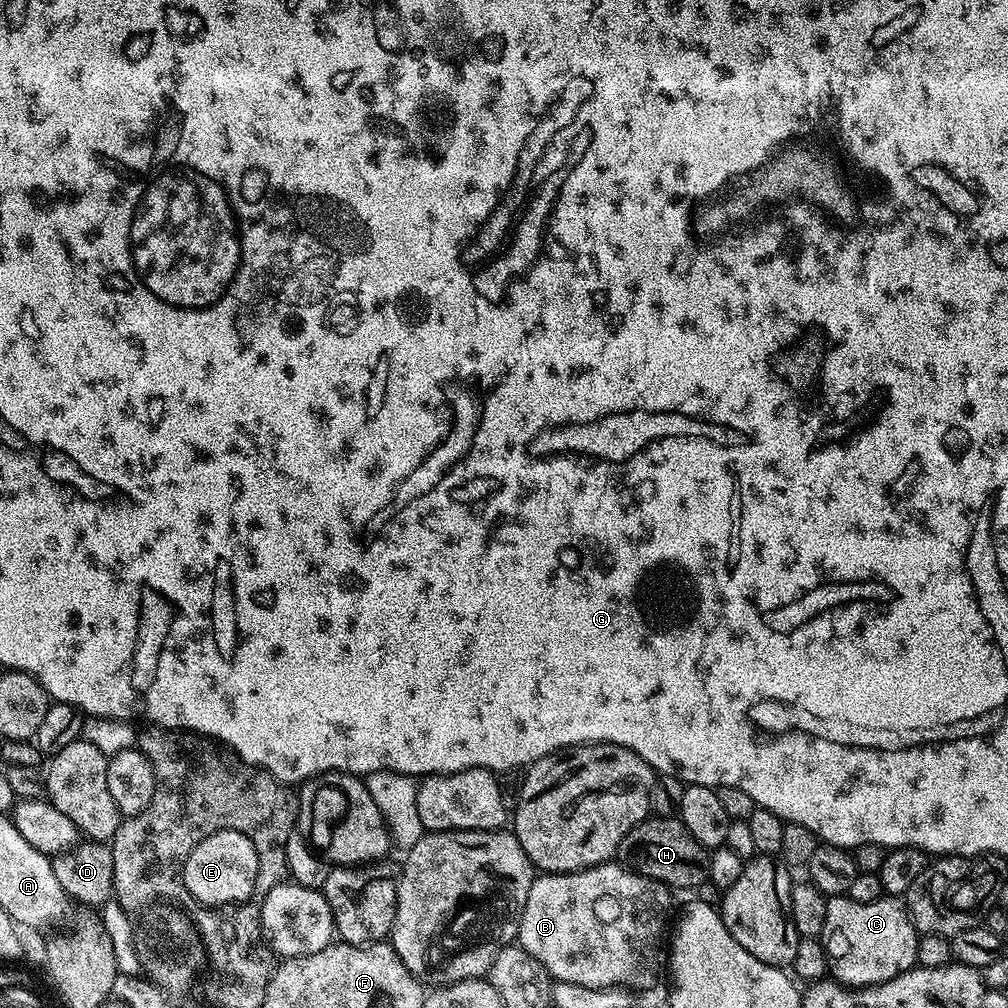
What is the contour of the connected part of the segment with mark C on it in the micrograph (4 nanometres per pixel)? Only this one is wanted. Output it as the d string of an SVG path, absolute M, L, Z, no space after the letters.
M847 894L828 897L822 943L831 975L845 986L868 988L871 984L890 982L898 978L898 974L917 967L919 941L920 936L903 899L854 902Z

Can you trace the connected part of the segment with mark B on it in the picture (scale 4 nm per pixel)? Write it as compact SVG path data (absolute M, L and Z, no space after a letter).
M620 862L599 864L577 872L550 872L533 879L532 889L522 910L518 943L544 968L553 981L574 982L587 988L620 990L652 988L662 972L660 943L665 943L664 927L672 896L667 884L633 872Z

